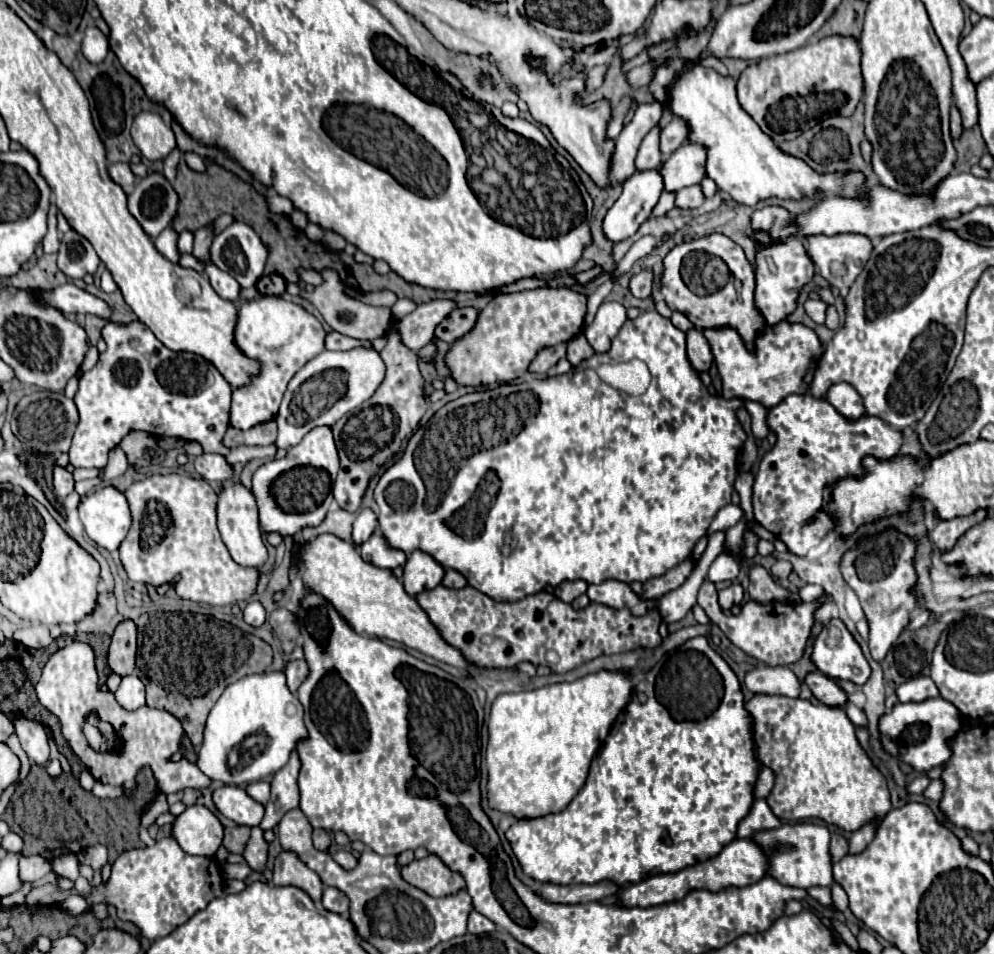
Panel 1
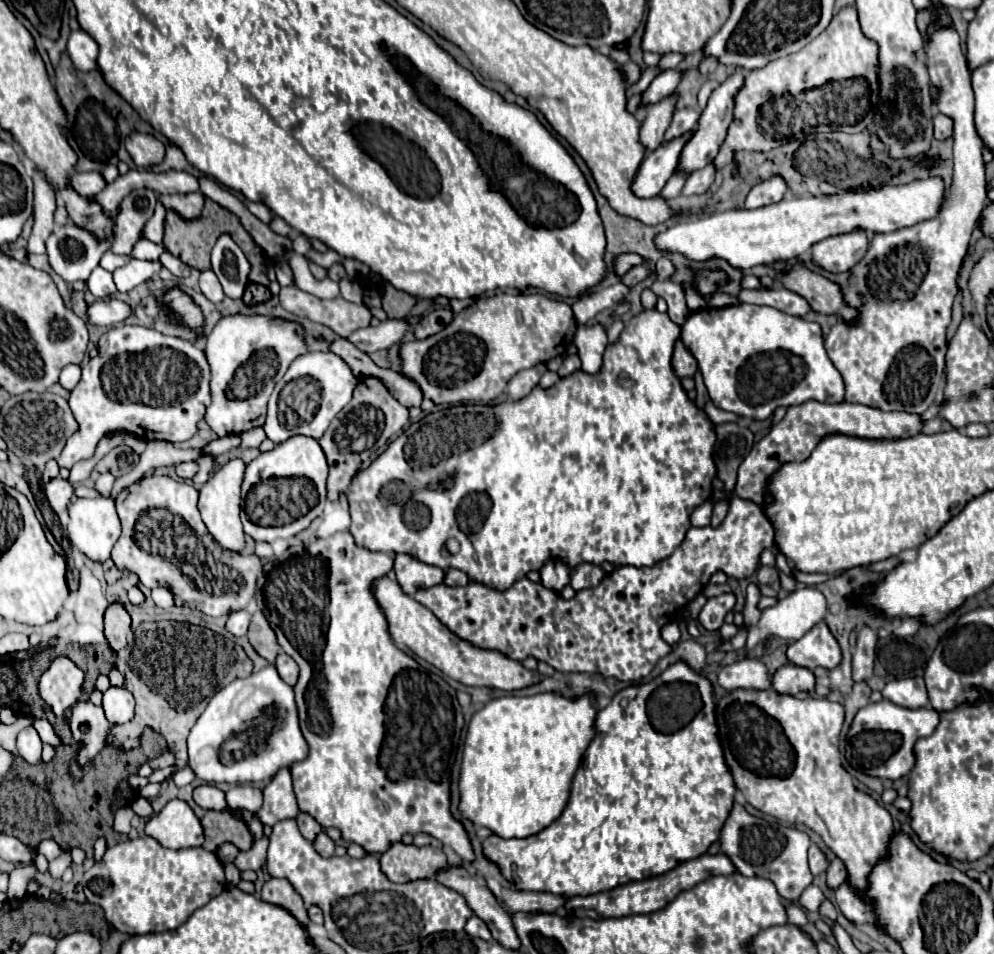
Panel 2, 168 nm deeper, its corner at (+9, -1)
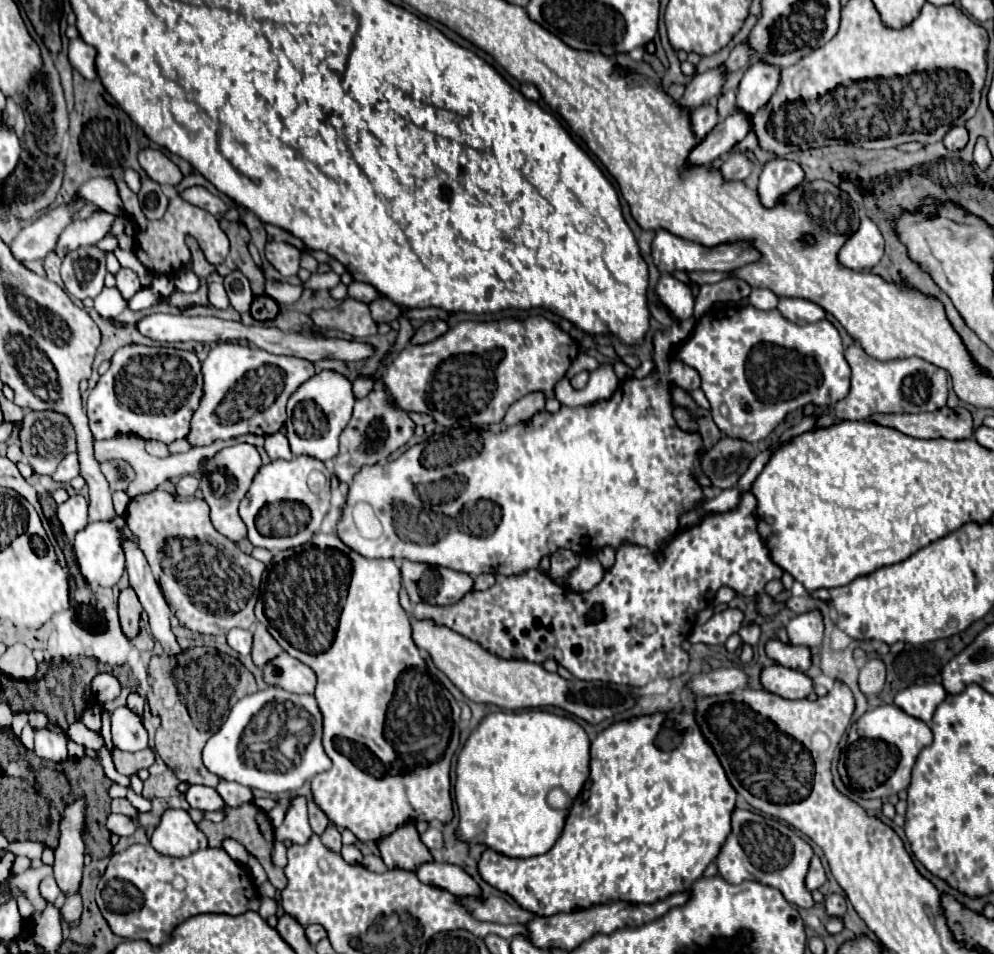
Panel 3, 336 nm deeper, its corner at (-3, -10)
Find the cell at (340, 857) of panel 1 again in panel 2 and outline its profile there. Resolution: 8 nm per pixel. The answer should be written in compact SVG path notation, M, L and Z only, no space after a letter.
M320 832L320 834L316 836L316 840L314 840L314 848L316 848L318 854L324 856L324 858L328 858L328 856L334 854L334 842L328 838L326 832Z

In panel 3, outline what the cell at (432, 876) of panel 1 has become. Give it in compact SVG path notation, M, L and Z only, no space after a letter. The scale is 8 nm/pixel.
M414 821L398 827L390 837L378 841L378 849L388 869L400 867L406 871L418 871L424 863L434 861L430 849L420 841Z

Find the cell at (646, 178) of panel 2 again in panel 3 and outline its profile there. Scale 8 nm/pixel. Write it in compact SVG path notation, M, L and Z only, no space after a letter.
M734 111L732 115L728 115L690 151L686 165L700 167L700 165L708 165L720 155L726 155L750 131L748 119L750 115L740 111Z

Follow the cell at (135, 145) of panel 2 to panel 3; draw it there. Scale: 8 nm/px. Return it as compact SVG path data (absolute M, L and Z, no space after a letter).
M142 149L138 155L140 167L148 173L148 177L156 183L176 185L182 179L182 171L162 153L156 149Z

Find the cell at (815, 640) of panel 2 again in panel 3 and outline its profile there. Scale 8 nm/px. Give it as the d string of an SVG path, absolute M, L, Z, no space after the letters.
M772 639L766 643L766 653L770 659L778 661L784 667L796 669L806 673L812 667L812 651L808 651L808 647L794 647L794 645L784 645L778 639Z

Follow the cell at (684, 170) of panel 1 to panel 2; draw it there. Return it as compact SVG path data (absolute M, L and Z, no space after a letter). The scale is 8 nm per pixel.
M736 68L736 72L732 72L710 96L706 110L702 112L702 118L698 122L696 134L692 136L692 140L688 142L688 146L684 146L684 154L680 156L680 166L678 170L686 170L686 172L694 172L704 168L708 162L712 162L726 138L726 130L732 122L732 112L734 112L734 96L740 92L740 88L744 86L744 72L742 68Z

